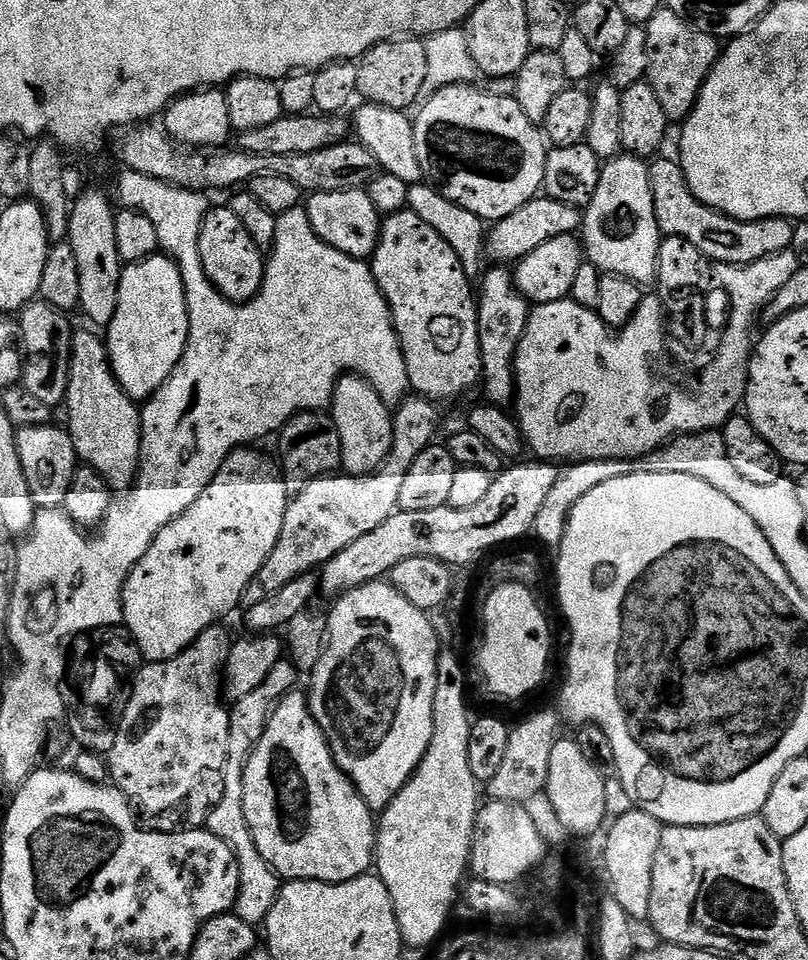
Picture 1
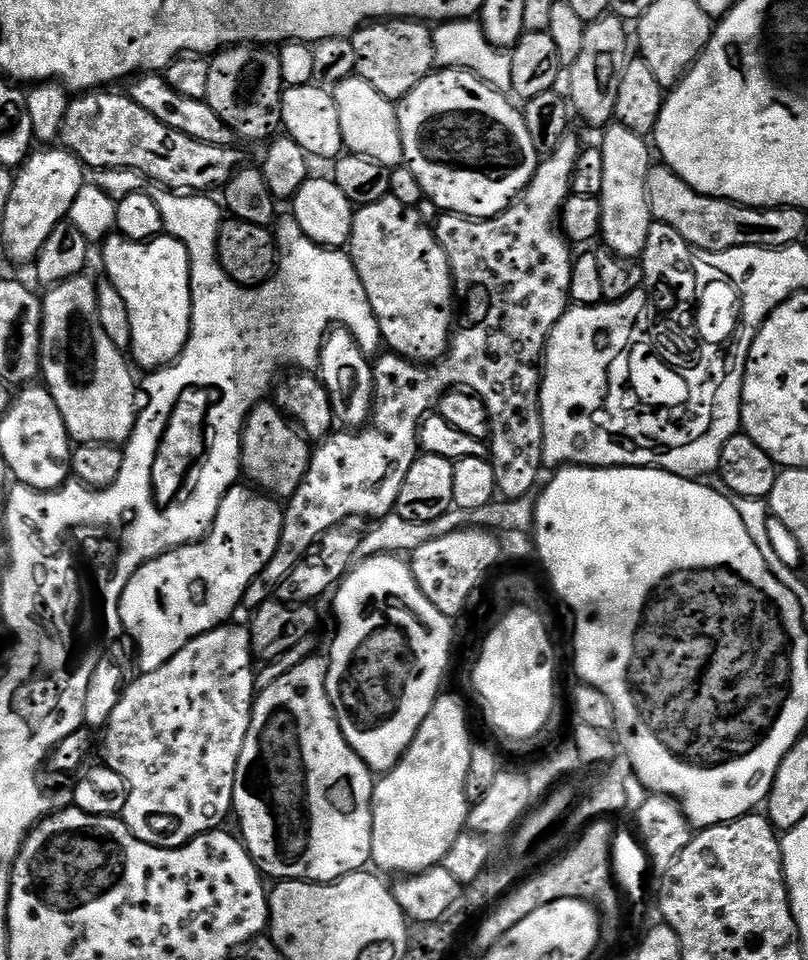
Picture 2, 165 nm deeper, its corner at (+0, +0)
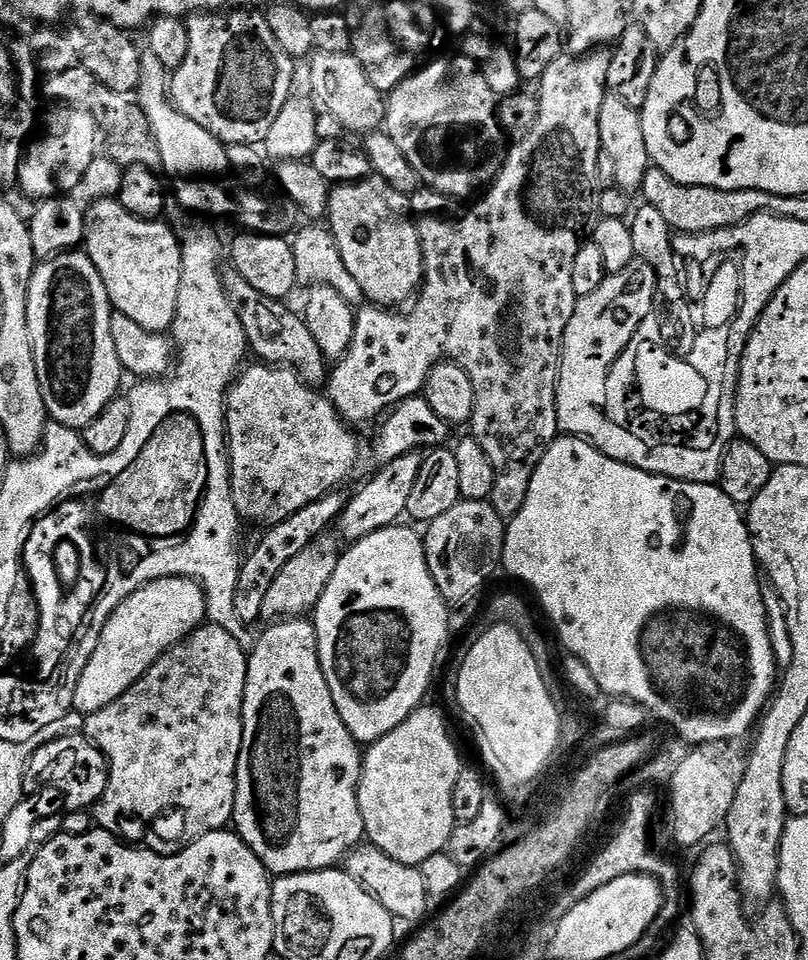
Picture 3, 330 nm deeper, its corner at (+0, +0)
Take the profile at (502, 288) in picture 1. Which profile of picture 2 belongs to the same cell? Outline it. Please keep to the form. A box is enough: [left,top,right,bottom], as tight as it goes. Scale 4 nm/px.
[242,134,582,610]

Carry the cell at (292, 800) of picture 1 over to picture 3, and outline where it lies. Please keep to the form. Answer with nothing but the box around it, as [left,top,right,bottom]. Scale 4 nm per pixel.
[234,618,365,876]

